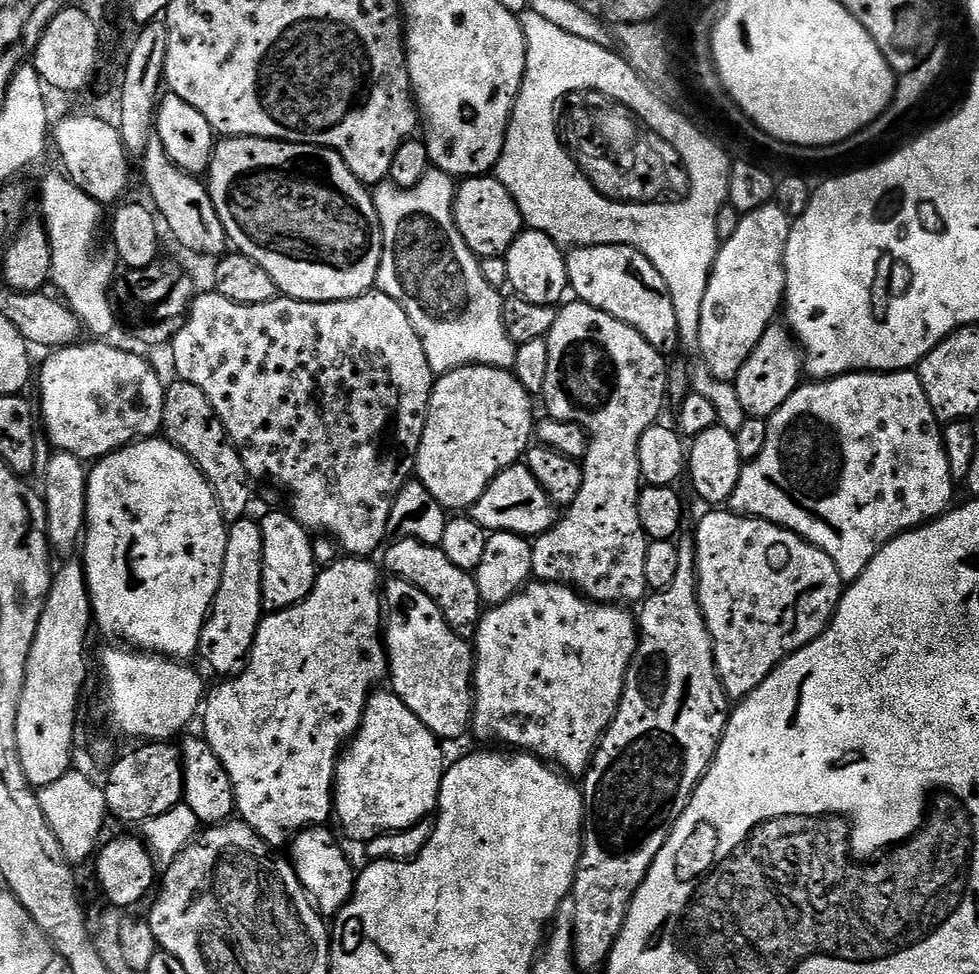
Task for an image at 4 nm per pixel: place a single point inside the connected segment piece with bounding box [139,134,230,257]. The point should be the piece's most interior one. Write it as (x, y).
(181, 199)

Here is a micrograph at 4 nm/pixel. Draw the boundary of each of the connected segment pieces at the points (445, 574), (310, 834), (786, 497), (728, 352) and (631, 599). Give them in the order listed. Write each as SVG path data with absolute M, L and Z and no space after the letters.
M417 540L391 541L383 549L383 556L385 564L383 567L385 569L388 567L395 579L405 580L418 586L422 594L438 602L438 610L442 610L446 622L455 632L465 638L475 633L482 615L482 601L473 573L462 570L462 566L454 566L454 562L450 562L450 558L446 558L446 554L437 545L423 544Z
M309 826L302 832L296 833L290 841L292 856L290 863L296 872L298 882L308 891L312 905L319 910L321 916L334 918L344 908L353 889L356 888L357 869L352 869L348 856L342 845L336 841L337 833L331 832L328 826Z
M905 370L902 372L849 372L846 376L834 376L831 380L822 380L819 382L808 382L803 386L796 388L794 394L790 394L790 398L786 398L786 402L782 402L782 406L772 416L767 417L768 429L766 430L766 446L762 450L762 454L758 454L758 458L747 461L740 469L740 477L738 478L738 486L734 486L734 494L728 499L727 507L735 512L738 516L750 516L757 520L768 520L772 524L777 524L780 528L790 530L794 534L798 534L803 540L809 540L815 548L821 548L825 554L836 563L836 568L840 571L840 579L844 582L856 580L864 573L866 566L870 566L870 558L874 558L874 554L878 554L878 550L882 550L884 544L889 544L894 538L898 538L904 532L909 532L911 528L921 528L923 524L929 524L932 520L937 520L949 511L952 500L952 487L954 481L950 474L950 462L946 458L946 450L944 449L944 434L942 431L941 421L936 419L934 410L930 406L930 402L926 398L926 390L922 390L922 382L919 375L915 371Z
M776 203L762 206L753 212L743 213L737 219L736 229L729 240L717 247L716 261L706 286L706 298L702 298L702 322L700 323L700 351L703 367L708 368L716 380L734 382L738 370L746 366L746 358L754 354L754 346L766 334L768 327L777 319L776 311L781 311L784 290L790 284L790 272L784 269L784 255L789 255L790 241L794 236L794 224L790 217Z
M565 303L557 311L554 326L546 337L548 349L550 350L550 362L542 399L544 399L545 406L548 407L547 415L551 419L574 422L588 431L588 449L582 461L584 473L582 474L582 490L578 490L578 498L574 498L574 502L569 508L563 509L562 515L550 530L546 530L542 535L531 541L532 574L537 581L545 584L567 584L568 587L576 589L581 596L590 600L599 600L601 604L636 606L645 599L646 593L649 591L646 582L646 550L650 543L648 535L642 530L642 522L638 518L638 498L642 487L640 463L638 462L638 442L642 442L642 434L646 434L646 430L661 419L660 411L663 410L664 400L666 401L668 396L668 370L670 364L669 361L664 361L667 360L665 353L654 350L654 346L650 346L650 342L646 342L646 338L642 338L642 334L638 334L638 330L626 326L626 322L618 322L618 318L610 318L610 314L606 314L589 304L571 303Z

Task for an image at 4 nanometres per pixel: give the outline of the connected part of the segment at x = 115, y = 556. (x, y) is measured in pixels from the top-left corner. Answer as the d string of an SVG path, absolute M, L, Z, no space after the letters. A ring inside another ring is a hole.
M141 438L133 443L119 448L109 456L101 456L91 465L87 473L88 489L85 490L85 520L86 527L82 535L82 563L88 594L92 603L92 618L95 627L101 628L108 636L117 636L117 641L131 646L141 652L150 652L157 656L167 656L181 662L191 661L191 656L197 655L200 646L202 626L208 617L208 611L216 597L216 591L222 578L222 562L226 558L226 538L228 528L220 508L212 493L212 488L204 481L204 476L194 466L194 462L182 450L178 450L170 441L163 438Z

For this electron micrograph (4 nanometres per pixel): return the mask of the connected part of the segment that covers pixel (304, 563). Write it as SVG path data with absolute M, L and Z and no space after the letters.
M268 512L259 521L264 535L262 546L262 602L265 613L281 612L302 602L314 590L318 565L312 549L313 537L295 516L284 512Z

